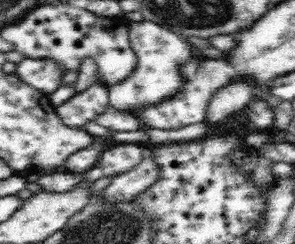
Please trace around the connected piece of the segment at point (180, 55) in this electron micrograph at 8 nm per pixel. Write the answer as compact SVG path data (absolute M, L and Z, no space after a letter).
M142 20L129 23L129 42L134 50L137 64L126 79L108 86L109 107L115 111L134 115L138 109L156 107L184 93L183 75L179 69L190 59L199 56L196 49L190 49L186 37L157 23Z

